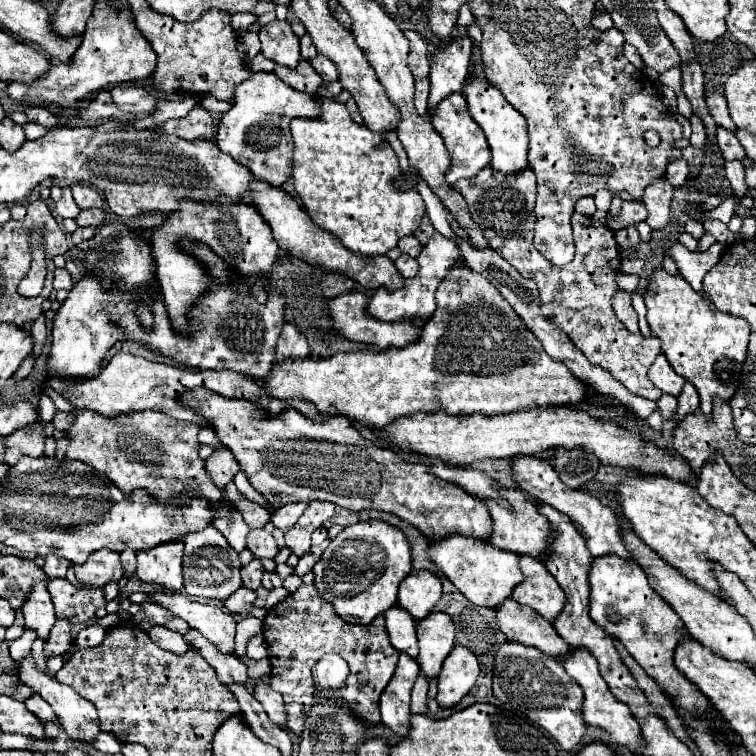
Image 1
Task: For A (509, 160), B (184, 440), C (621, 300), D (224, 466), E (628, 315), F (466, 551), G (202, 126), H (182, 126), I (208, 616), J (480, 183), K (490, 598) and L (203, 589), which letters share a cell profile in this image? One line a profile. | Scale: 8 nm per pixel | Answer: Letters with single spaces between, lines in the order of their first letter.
A
B
C E
D
F K
G H
I
J
L

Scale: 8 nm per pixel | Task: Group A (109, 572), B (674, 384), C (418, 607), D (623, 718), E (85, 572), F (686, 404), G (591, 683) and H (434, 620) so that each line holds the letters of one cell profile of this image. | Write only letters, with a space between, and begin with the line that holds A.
A E
B
C
D G
F
H

